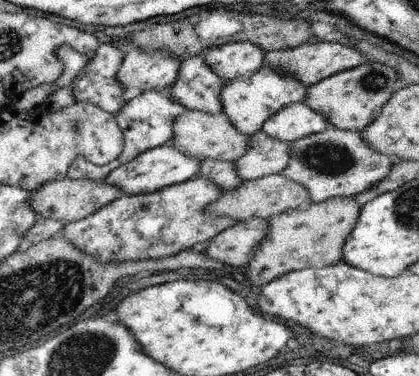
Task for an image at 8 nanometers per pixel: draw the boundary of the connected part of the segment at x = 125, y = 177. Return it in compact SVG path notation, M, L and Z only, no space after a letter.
M165 144L141 153L131 163L121 164L104 180L107 180L109 184L116 185L117 188L121 188L122 194L150 194L161 190L161 188L180 184L197 177L200 162L200 160L182 153L179 149Z

